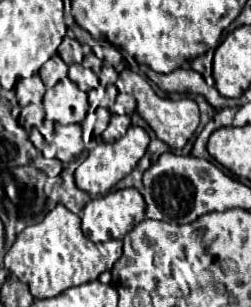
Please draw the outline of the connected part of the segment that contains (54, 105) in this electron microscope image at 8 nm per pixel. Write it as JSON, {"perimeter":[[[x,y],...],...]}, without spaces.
{"perimeter":[[[62,79],[46,91],[44,111],[46,119],[56,121],[60,125],[82,123],[88,111],[88,97],[76,87],[76,83],[72,83],[70,79]]]}

